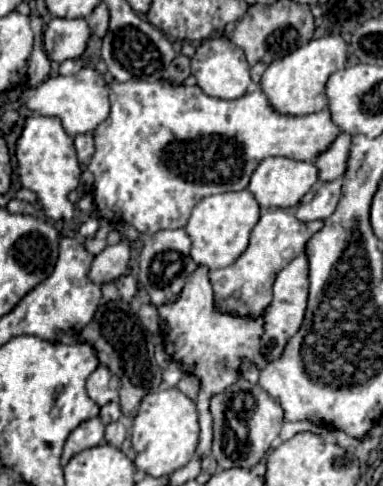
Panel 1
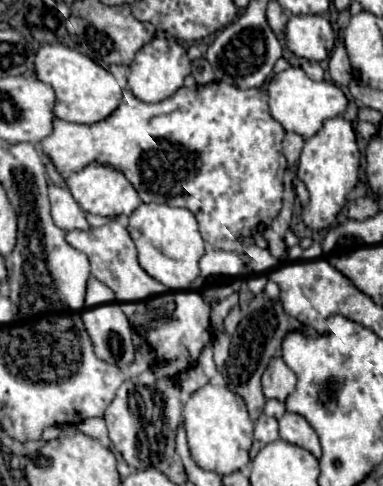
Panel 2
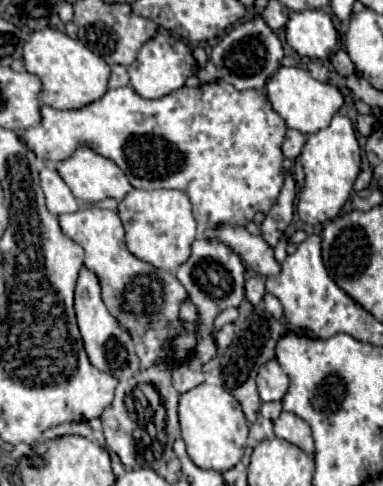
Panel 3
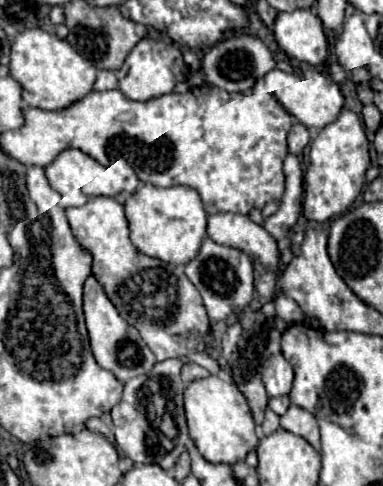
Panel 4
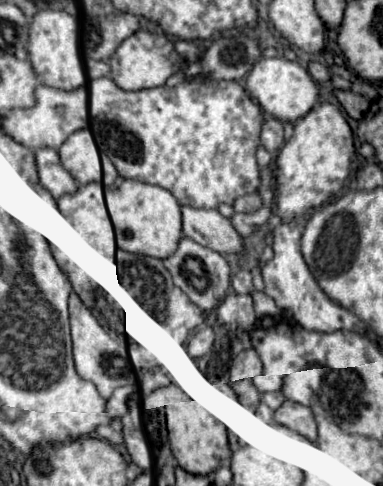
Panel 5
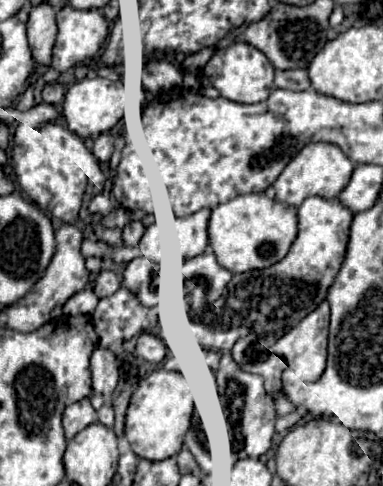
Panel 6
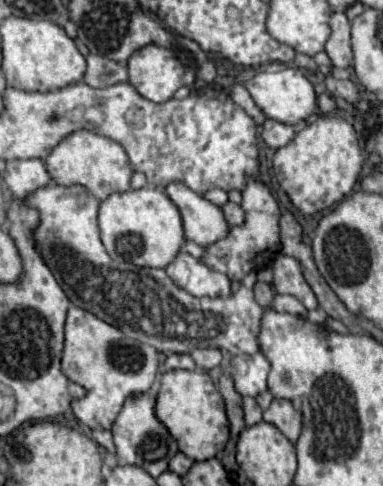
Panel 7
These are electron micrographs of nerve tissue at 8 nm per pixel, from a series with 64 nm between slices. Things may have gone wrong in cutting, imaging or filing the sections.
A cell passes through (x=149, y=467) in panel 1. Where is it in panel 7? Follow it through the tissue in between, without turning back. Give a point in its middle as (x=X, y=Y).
(x=188, y=404)

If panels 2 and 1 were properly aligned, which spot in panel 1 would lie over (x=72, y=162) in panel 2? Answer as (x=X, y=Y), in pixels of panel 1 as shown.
(x=316, y=151)

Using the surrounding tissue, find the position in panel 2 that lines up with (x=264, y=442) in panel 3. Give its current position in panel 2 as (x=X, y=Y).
(x=267, y=441)

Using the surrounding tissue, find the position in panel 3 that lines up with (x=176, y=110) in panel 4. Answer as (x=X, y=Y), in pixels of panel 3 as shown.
(x=186, y=106)

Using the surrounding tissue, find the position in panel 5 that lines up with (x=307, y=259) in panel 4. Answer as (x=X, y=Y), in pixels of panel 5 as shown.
(x=282, y=256)

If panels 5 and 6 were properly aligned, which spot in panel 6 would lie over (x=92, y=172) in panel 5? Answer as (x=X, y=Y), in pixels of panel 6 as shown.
(x=315, y=190)

